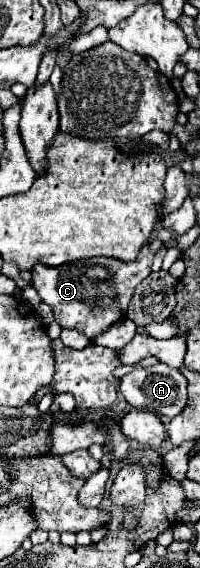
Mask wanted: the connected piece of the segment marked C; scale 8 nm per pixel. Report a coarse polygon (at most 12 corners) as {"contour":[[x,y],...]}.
{"contour":[[97,257],[33,267],[33,287],[61,327],[89,341],[123,319],[151,273]]}

